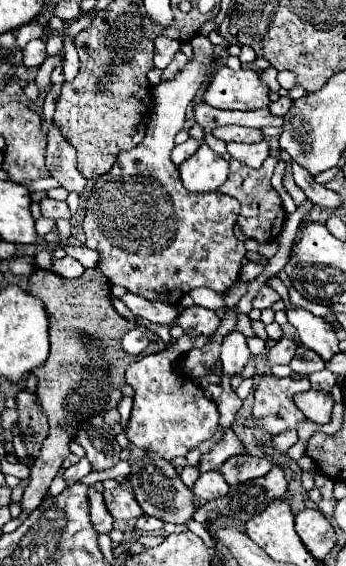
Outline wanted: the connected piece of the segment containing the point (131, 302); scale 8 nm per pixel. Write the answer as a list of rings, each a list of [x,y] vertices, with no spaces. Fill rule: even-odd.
[[[126,294],[124,304],[142,318],[148,318],[150,322],[158,322],[158,324],[176,324],[178,318],[178,306],[172,304],[164,304],[164,302],[150,302],[146,298],[140,298],[138,294]]]

